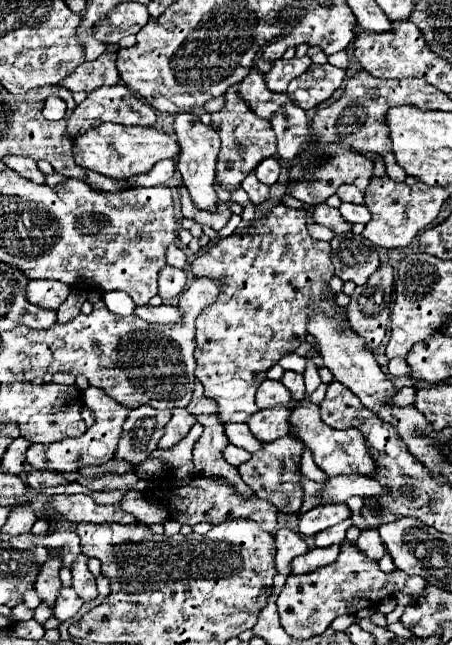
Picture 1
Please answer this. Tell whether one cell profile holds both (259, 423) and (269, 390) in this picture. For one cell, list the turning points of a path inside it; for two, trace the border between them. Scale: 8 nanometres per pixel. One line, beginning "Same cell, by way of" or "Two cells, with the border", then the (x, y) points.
Two cells, with the border (259, 409), (263, 410), (266, 408), (275, 408), (279, 405), (283, 405), (286, 408), (291, 409)

